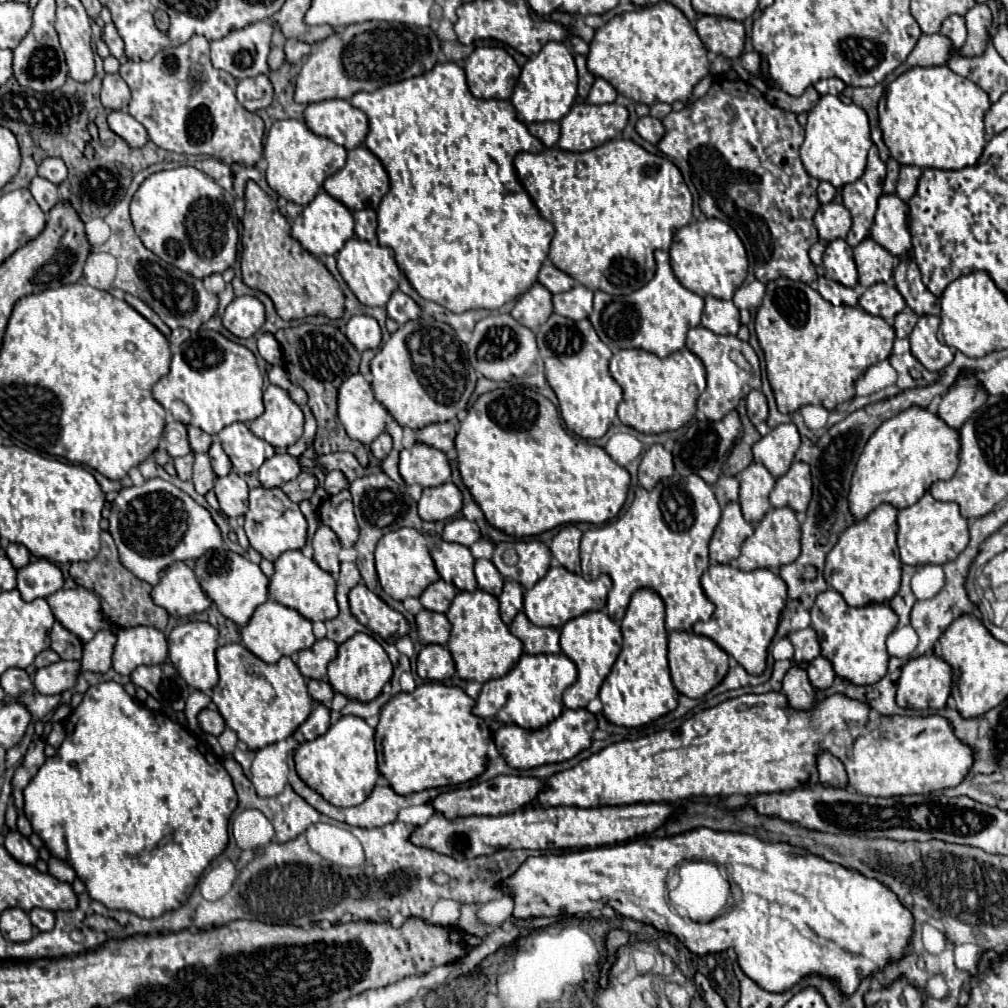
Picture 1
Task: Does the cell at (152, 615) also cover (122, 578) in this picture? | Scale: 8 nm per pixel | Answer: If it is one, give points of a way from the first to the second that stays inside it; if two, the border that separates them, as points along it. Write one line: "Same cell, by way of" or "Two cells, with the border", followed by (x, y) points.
Same cell, by way of (134, 595)

